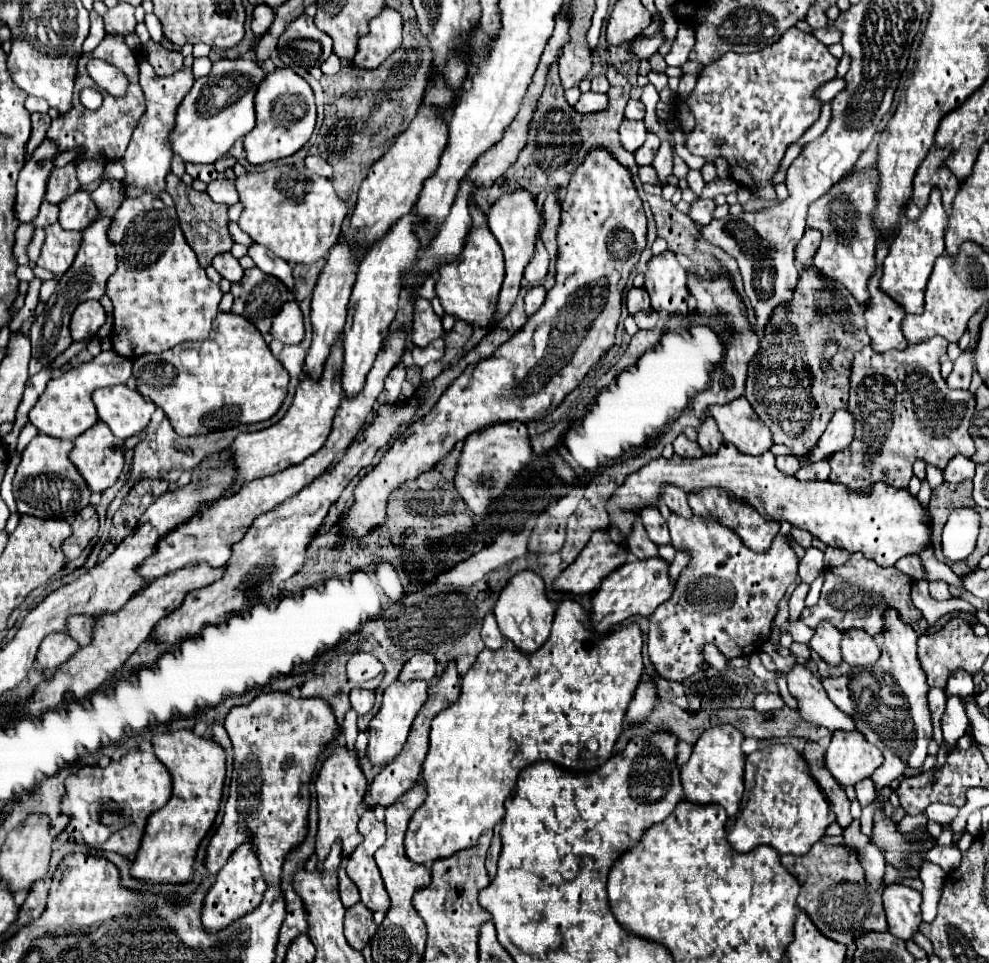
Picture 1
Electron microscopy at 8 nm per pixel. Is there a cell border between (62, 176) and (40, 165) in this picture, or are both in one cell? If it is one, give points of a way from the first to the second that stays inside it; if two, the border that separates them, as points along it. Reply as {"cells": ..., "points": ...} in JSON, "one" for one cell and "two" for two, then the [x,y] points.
{"cells":"two","points":[[44,200],[48,176],[50,175],[50,172],[52,171],[52,168],[54,168],[55,165]]}

